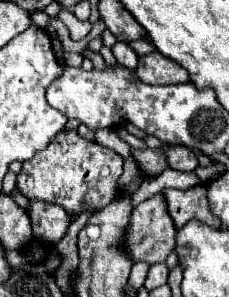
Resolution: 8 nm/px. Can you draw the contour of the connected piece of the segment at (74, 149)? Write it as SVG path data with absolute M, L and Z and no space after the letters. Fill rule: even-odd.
M61 131L53 143L23 163L17 175L17 189L31 201L61 205L69 215L95 213L119 197L119 177L123 173L123 157L93 141L81 139L77 131Z

